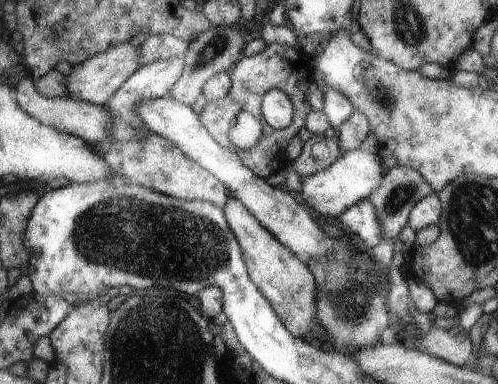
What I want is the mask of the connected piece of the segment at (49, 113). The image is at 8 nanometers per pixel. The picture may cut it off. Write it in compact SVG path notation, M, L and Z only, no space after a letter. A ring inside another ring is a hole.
M25 77L16 86L17 100L19 106L31 114L33 118L37 118L39 122L47 124L47 126L53 126L61 132L67 132L67 134L74 134L79 138L85 140L101 143L103 141L111 141L111 116L109 116L109 110L105 106L99 106L83 102L82 100L75 100L71 97L53 97L49 98L43 96L40 92L35 90L33 86L33 79Z

